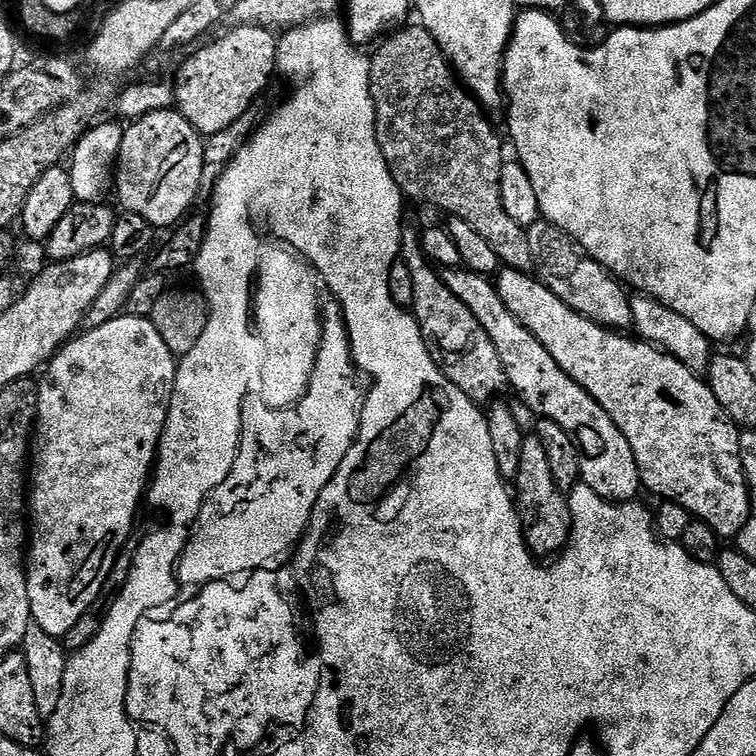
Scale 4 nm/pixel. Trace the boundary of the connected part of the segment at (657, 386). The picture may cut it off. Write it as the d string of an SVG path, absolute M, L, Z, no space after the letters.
M501 267L494 277L496 293L502 298L502 306L550 350L550 358L610 414L614 426L622 430L630 450L634 450L634 462L638 462L640 483L659 499L682 506L697 521L706 523L720 538L735 538L746 526L748 516L754 511L754 501L748 496L748 483L742 470L740 457L740 433L736 423L722 410L718 398L714 398L707 379L690 371L678 358L662 352L652 344L623 332L614 332L582 318L558 294L554 294L535 275L517 268Z

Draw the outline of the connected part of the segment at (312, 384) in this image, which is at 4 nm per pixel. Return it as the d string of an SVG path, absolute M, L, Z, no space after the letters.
M325 303L322 308L320 349L304 397L291 408L274 410L257 403L256 408L246 406L242 410L240 449L232 462L230 479L212 500L208 500L208 508L204 508L200 524L196 524L196 540L192 540L187 555L184 555L179 582L209 581L231 572L241 572L244 568L259 569L270 562L270 558L283 552L291 553L308 531L312 511L322 490L330 478L334 478L338 466L342 466L342 458L346 458L350 446L356 441L356 433L360 431L362 388L360 392L356 385L358 369L352 363L344 311L339 303L331 303Z

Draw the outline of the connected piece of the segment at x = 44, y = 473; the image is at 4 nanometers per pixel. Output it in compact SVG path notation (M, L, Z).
M121 314L116 319L106 322L106 326L87 329L68 341L55 356L52 357L43 373L44 381L38 384L38 406L34 421L34 439L30 444L30 539L26 544L26 571L28 573L28 597L34 623L46 634L63 638L82 614L86 614L100 591L105 591L107 576L116 562L121 549L129 543L128 535L132 532L132 523L136 520L136 511L146 496L150 477L154 471L156 454L160 447L160 436L166 426L166 418L170 410L170 402L176 390L177 357L166 350L166 342L162 342L158 330L154 330L151 319L143 316Z

